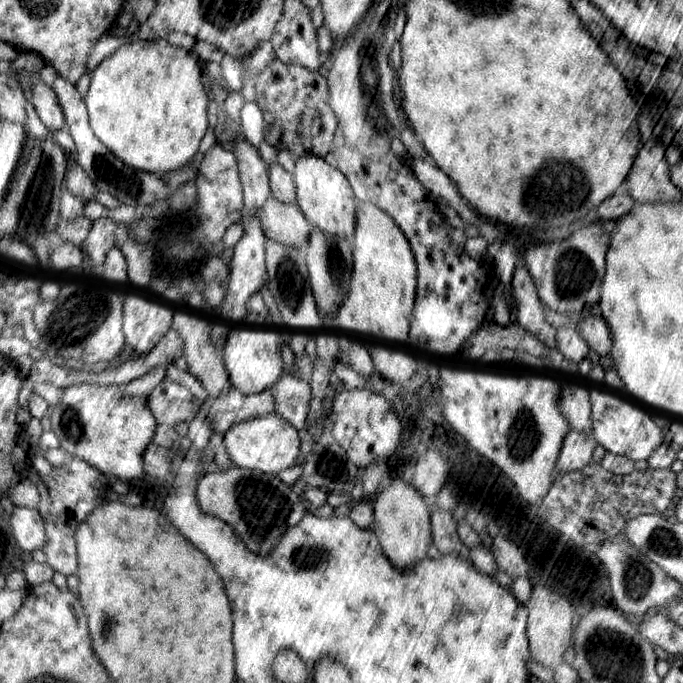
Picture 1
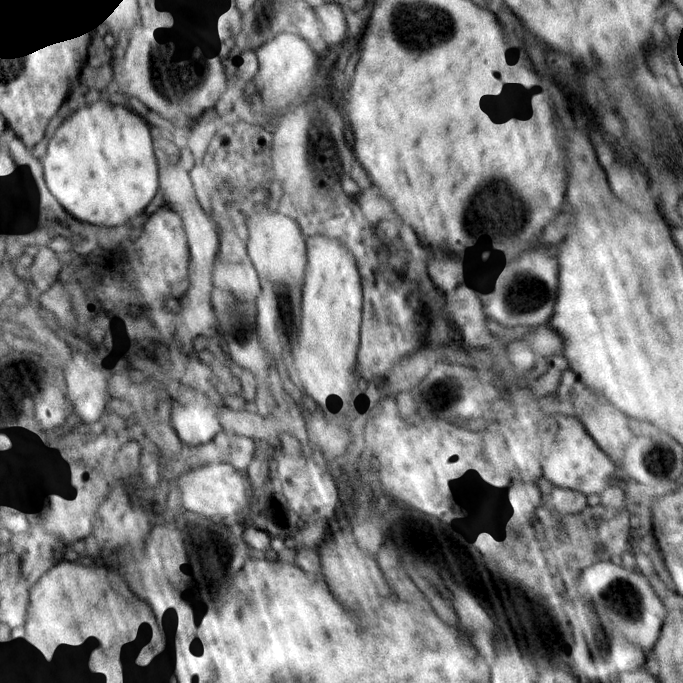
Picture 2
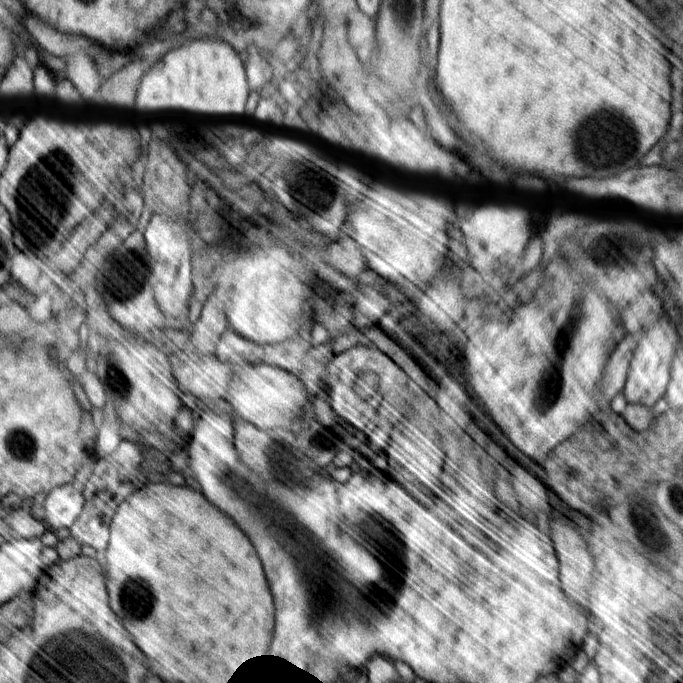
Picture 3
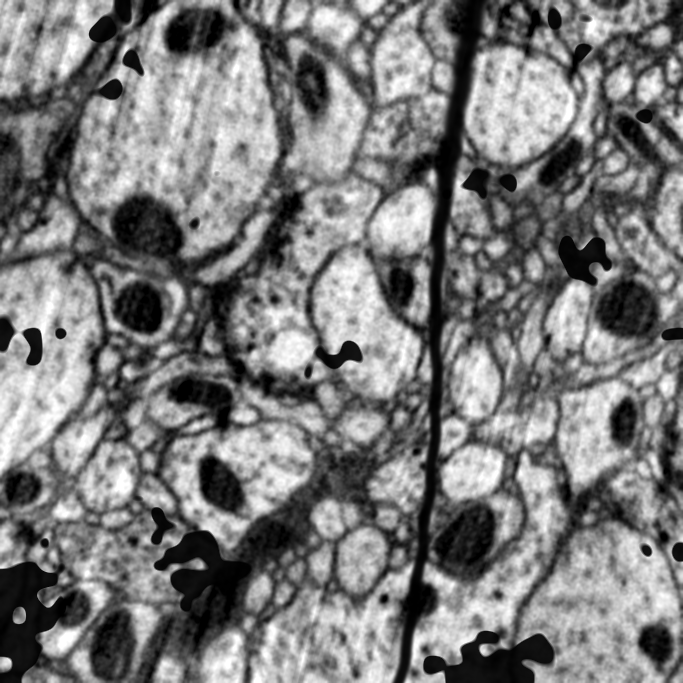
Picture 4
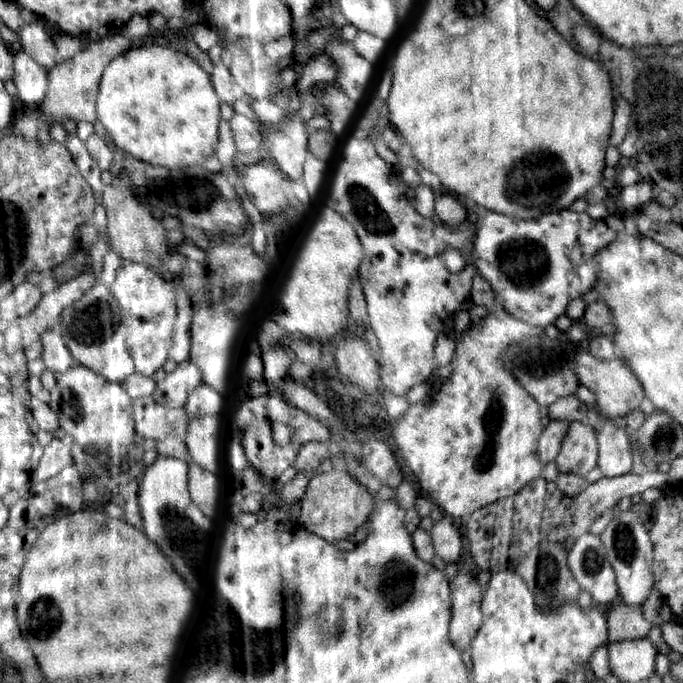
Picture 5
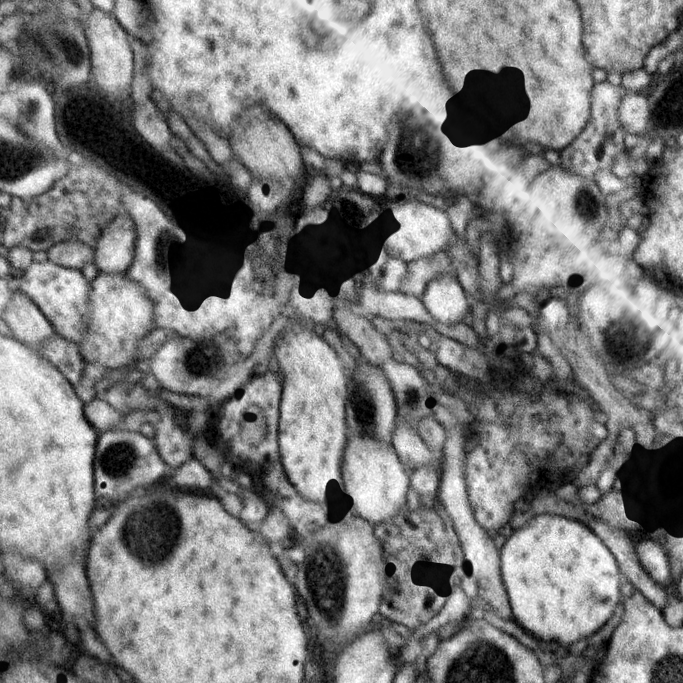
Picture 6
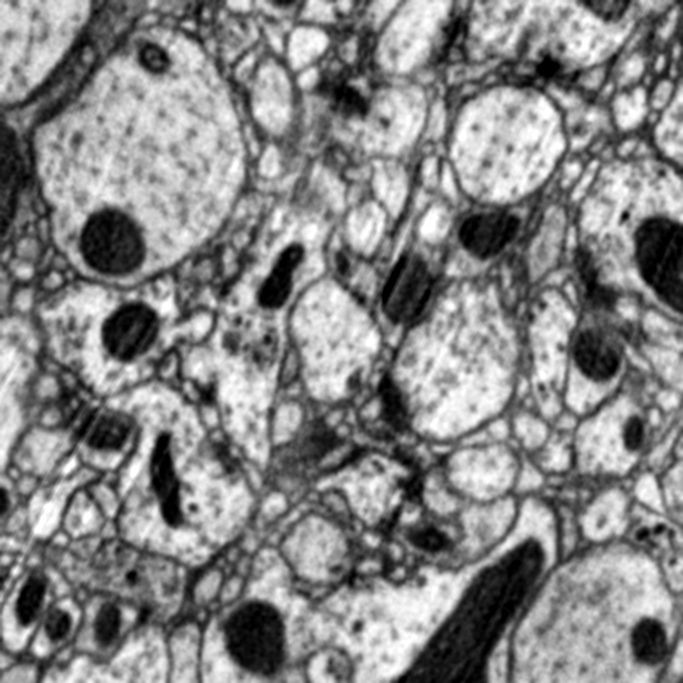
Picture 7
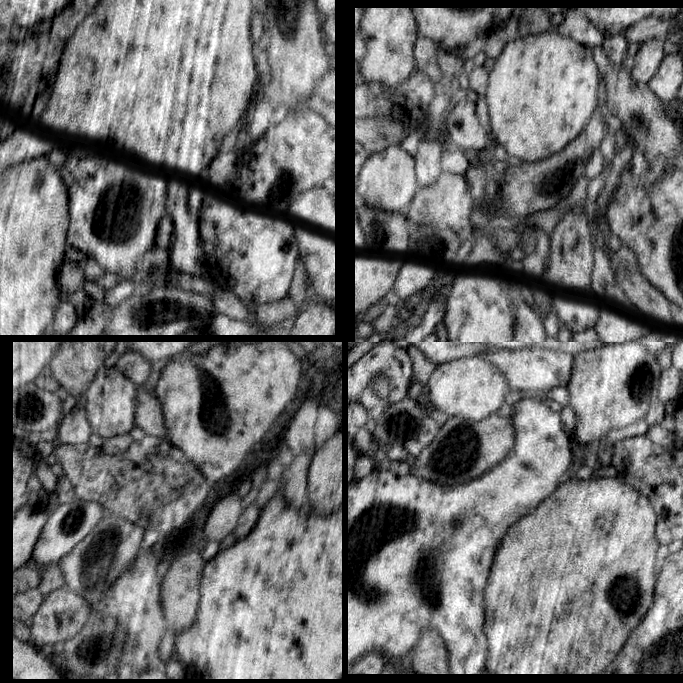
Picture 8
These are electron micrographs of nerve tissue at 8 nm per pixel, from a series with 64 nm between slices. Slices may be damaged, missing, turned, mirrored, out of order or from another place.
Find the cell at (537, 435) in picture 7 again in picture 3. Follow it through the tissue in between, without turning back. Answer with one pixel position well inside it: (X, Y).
(213, 323)

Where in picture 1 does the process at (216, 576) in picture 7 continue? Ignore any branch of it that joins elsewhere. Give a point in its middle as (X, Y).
(509, 557)

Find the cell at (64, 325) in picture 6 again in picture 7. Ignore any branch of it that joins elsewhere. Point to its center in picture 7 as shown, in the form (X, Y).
(83, 519)

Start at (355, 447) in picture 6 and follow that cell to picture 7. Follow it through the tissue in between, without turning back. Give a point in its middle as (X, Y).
(363, 230)

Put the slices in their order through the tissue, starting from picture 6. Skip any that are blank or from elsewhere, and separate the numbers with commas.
6, 2, 1, 4, 8, 3, 5, 7

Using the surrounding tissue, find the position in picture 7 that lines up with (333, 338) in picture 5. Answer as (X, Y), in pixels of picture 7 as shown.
(310, 406)

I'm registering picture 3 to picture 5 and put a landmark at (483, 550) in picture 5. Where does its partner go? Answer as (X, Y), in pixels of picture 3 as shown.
(569, 493)

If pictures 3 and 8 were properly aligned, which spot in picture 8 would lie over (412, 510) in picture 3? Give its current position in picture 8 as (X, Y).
(337, 520)

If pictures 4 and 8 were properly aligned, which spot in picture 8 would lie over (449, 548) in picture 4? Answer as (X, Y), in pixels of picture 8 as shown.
(437, 467)

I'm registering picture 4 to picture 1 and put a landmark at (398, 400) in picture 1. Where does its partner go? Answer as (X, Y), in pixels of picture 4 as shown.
(367, 465)

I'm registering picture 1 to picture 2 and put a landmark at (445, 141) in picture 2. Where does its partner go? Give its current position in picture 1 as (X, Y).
(502, 118)

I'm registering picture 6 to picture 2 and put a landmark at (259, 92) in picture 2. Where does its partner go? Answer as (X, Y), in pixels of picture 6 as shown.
(391, 657)

